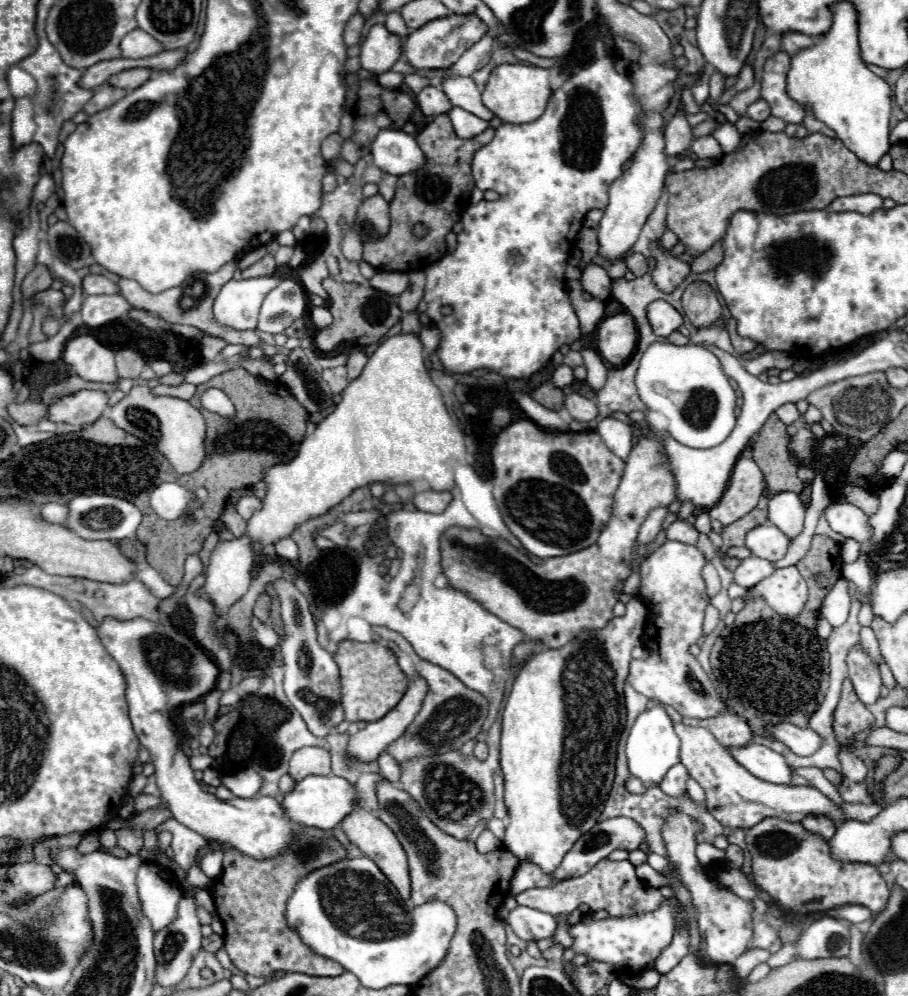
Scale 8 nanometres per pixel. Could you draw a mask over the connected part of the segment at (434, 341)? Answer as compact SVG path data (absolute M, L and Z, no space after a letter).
M426 326L426 328L422 328L422 332L420 332L420 342L422 342L424 350L430 354L430 352L434 352L434 350L438 348L438 344L440 344L440 332L436 332L434 326Z

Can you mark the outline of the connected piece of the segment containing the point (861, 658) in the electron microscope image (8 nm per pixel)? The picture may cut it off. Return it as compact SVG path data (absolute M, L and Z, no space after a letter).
M852 648L846 658L848 678L864 704L874 704L880 698L882 678L878 664L866 654L864 648Z

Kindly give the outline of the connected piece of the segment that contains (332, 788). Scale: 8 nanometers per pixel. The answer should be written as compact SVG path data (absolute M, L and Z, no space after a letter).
M306 776L296 784L296 788L282 798L288 818L300 826L332 830L338 826L358 804L356 788L340 776Z

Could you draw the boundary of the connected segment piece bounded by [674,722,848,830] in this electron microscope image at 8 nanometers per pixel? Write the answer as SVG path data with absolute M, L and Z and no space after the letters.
M674 722L674 732L682 742L680 762L686 766L688 774L704 788L706 806L722 826L748 830L768 816L786 822L802 822L810 814L826 816L834 822L834 826L842 826L848 820L840 806L836 806L830 798L826 798L812 786L780 786L756 778L744 766L740 766L734 756L722 744L718 744L718 740L706 728Z

